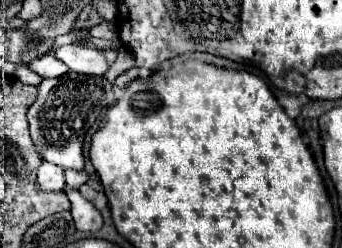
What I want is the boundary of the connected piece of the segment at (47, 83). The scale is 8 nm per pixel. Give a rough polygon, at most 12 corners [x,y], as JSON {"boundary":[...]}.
{"boundary":[[103,76],[39,84],[29,108],[43,160],[83,170],[87,128],[115,104]]}

